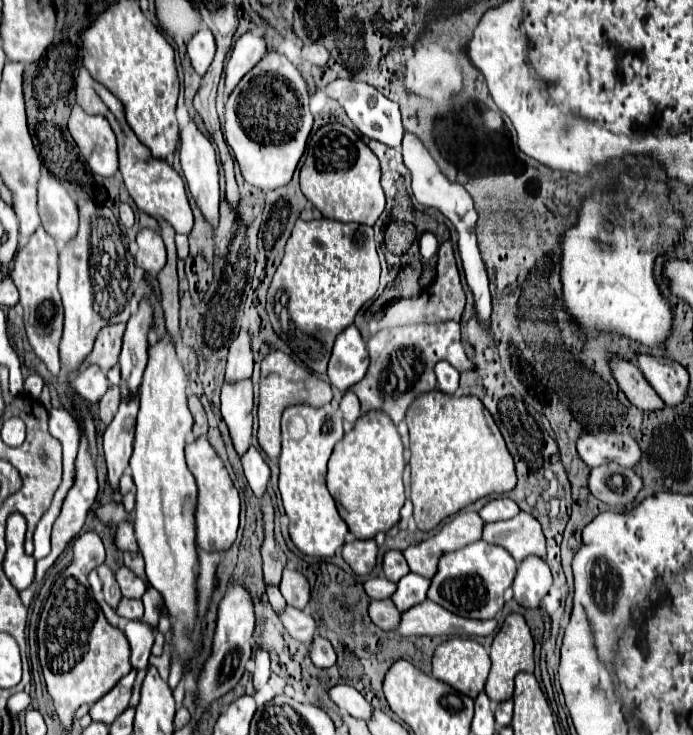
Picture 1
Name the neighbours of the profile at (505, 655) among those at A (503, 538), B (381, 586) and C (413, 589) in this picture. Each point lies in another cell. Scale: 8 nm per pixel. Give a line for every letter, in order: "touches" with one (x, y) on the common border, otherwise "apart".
A: apart
B: apart
C: apart

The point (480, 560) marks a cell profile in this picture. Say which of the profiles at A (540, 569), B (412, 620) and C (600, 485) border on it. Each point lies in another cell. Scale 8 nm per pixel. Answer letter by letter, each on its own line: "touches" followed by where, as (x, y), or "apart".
A: touches (514, 576)
B: touches (457, 614)
C: apart

